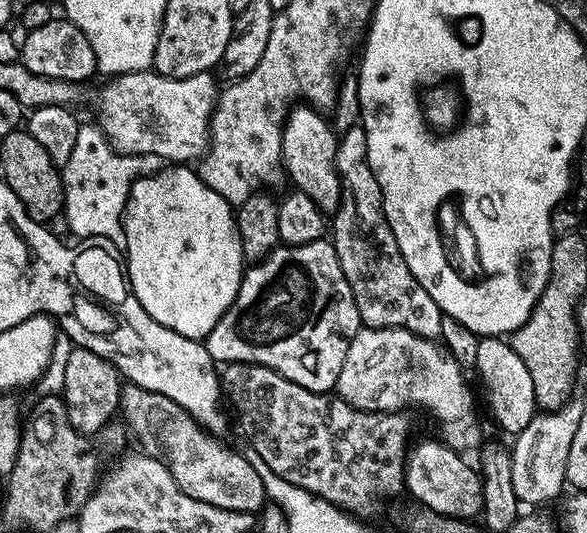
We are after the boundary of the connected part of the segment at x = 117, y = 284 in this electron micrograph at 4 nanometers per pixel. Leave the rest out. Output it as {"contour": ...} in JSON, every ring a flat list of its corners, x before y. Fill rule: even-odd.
{"contour":[[102,236,69,239,63,239,60,247,64,254,68,254,68,262,72,262,72,274,68,274,64,282,72,282,72,286,76,286,77,290,72,290,72,302,80,302,80,310,72,306,68,314,54,317,63,335,65,332,75,347,94,352,114,363,121,377,131,385,154,391,168,399,172,399,172,394,176,394,184,382,196,382,196,390,200,390,200,382,218,372,207,345,158,324,142,308,136,295,129,292,124,254,119,243],[114,295,121,299,110,301,108,296],[84,306,88,306,88,310,96,310,96,306,100,306,100,310,108,314,108,330,88,330,88,322,92,322,92,318,88,318,88,310,84,310]]}

